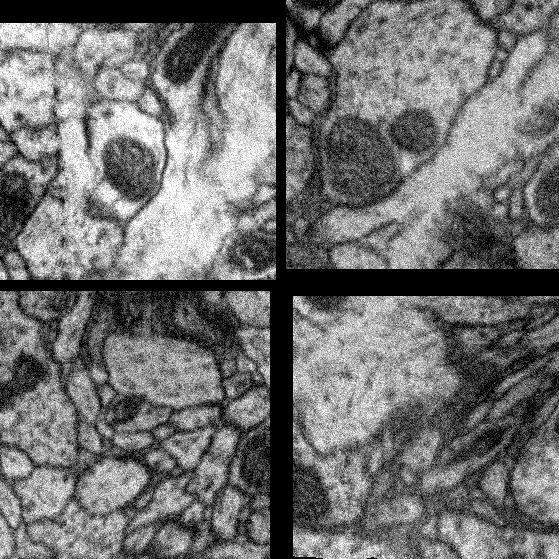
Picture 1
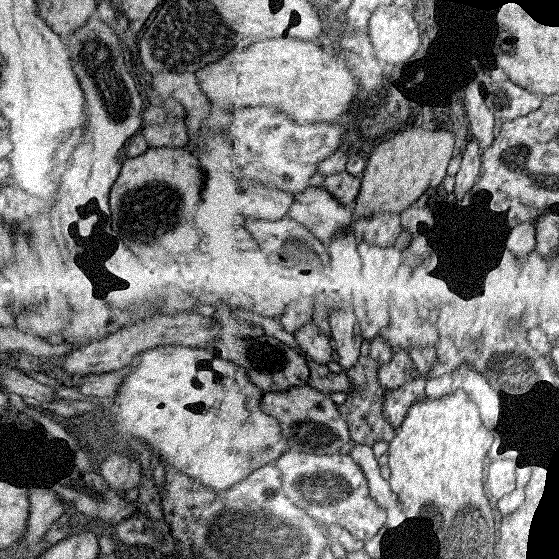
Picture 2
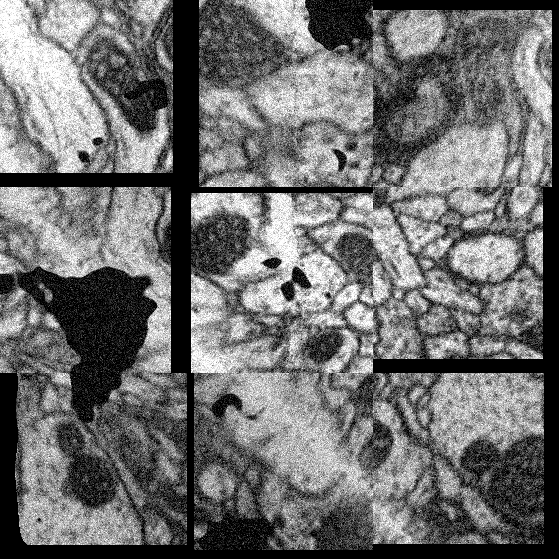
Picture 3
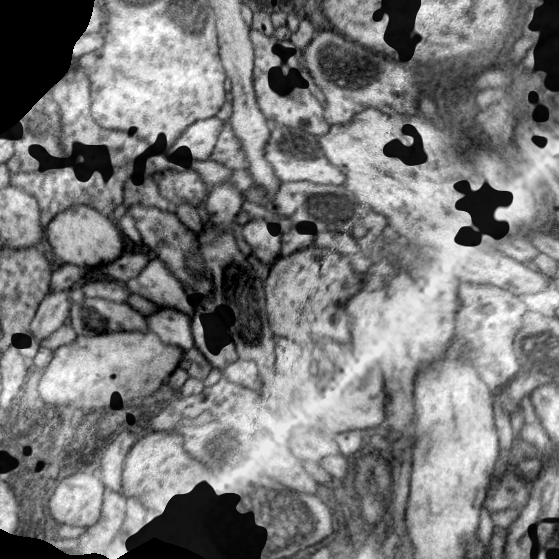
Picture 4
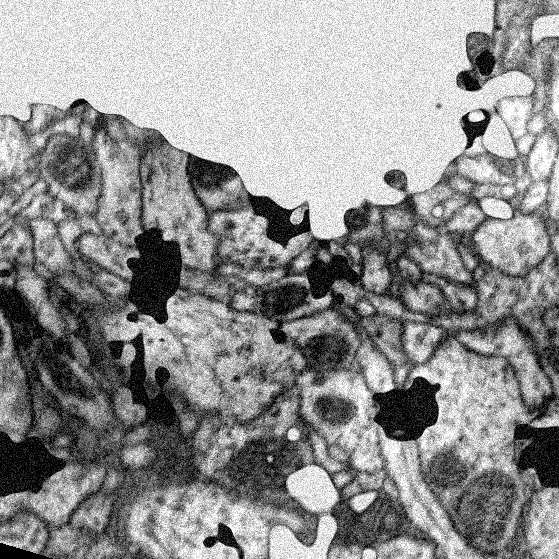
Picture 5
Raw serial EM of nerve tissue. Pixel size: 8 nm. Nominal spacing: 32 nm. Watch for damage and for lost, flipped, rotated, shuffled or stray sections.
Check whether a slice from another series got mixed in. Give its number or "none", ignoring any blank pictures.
none

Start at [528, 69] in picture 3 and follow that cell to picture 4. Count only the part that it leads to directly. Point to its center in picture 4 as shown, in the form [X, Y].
[12, 365]

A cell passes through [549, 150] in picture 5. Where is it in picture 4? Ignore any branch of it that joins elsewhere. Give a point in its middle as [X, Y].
[51, 314]

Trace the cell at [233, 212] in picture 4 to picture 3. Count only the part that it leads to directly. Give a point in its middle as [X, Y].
[379, 286]

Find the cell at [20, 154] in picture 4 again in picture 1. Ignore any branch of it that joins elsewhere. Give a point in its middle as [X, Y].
[25, 551]

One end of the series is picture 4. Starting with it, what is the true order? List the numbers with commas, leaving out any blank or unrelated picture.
4, 5, 1, 2, 3

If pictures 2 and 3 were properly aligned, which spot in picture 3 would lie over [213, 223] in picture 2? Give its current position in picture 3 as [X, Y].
[277, 239]

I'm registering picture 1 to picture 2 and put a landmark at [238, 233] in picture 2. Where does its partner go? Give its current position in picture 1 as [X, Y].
[61, 180]

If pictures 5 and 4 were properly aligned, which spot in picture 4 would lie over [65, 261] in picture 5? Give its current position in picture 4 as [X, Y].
[558, 268]

